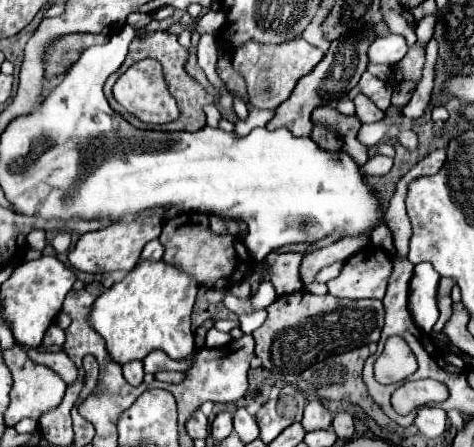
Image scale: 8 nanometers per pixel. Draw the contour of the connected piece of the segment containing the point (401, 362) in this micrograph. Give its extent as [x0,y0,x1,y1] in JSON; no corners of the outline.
[375,336,417,384]

